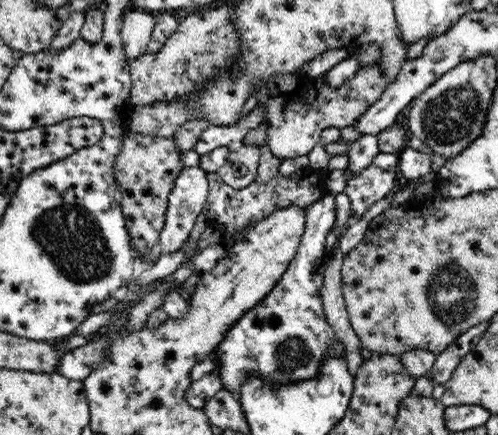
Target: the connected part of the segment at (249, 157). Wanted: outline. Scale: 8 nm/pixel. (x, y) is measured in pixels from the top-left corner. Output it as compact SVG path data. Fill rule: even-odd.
M238 144L217 172L230 187L242 189L255 180L262 151L261 147Z

